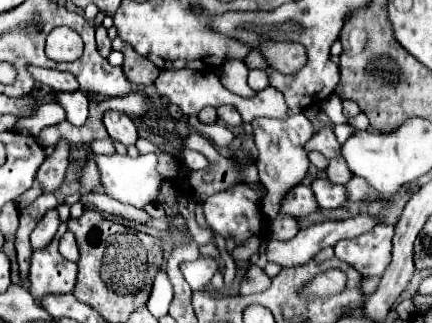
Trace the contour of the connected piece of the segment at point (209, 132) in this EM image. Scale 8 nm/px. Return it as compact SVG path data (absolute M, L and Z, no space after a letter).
M193 115L193 117L189 117L189 125L191 125L193 129L197 129L199 133L203 133L205 137L213 139L213 143L217 143L219 147L227 147L227 145L231 145L231 141L233 141L231 131L225 129L223 125L219 125L219 123L215 123L215 125L203 125L203 123L199 123L199 119Z

